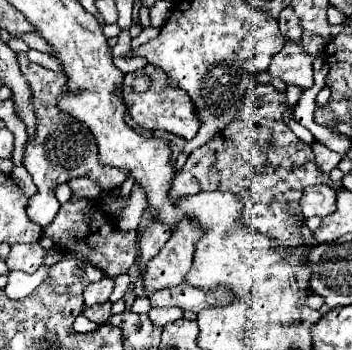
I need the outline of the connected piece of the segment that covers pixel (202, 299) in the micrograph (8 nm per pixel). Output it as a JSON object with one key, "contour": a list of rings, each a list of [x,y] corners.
{"contour":[[[181,283],[173,289],[161,289],[155,291],[155,295],[149,297],[153,307],[179,307],[183,311],[201,311],[205,307],[213,305],[225,305],[229,303],[229,291],[203,291],[189,283]]]}

